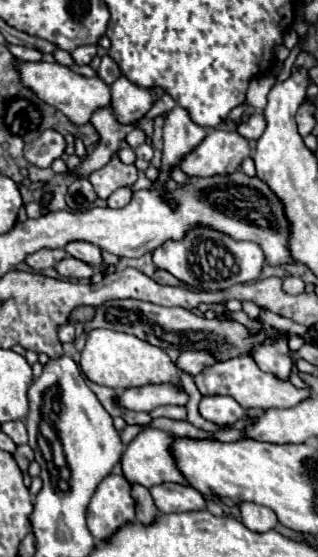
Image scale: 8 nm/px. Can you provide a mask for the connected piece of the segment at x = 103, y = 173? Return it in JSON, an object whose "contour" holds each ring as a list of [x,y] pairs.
{"contour":[[[112,156],[112,160],[104,168],[100,168],[88,176],[90,184],[94,186],[94,192],[104,200],[116,188],[132,186],[136,182],[136,178],[138,178],[136,166],[126,166],[118,156]]]}

